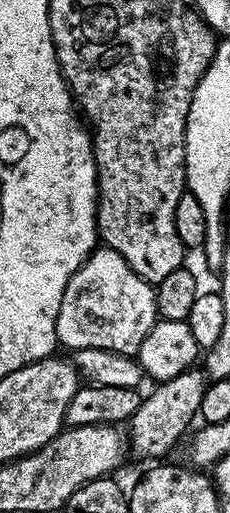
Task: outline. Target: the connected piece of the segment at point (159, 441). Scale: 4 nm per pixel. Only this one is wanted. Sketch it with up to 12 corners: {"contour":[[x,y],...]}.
{"contour":[[198,367],[154,385],[131,415],[129,448],[155,462],[199,416]]}

